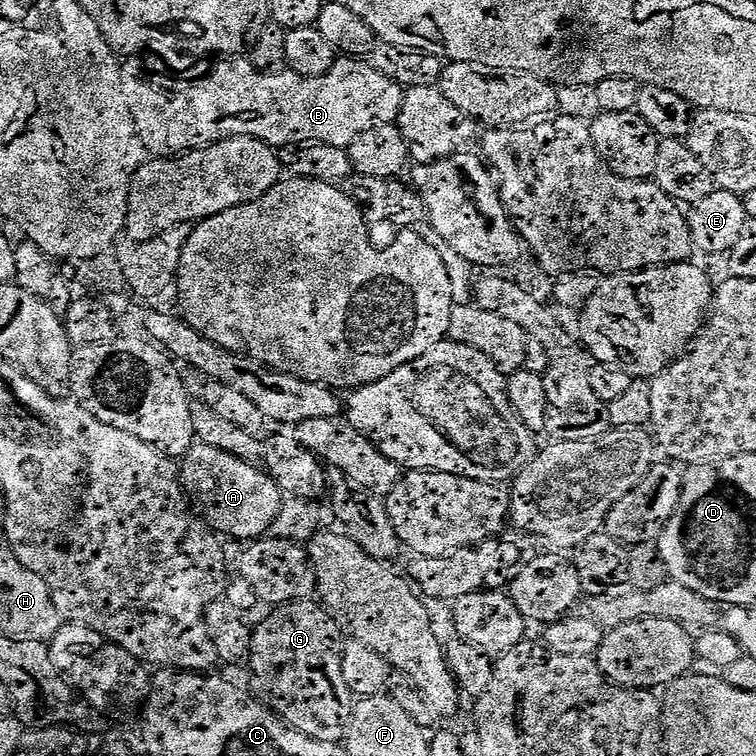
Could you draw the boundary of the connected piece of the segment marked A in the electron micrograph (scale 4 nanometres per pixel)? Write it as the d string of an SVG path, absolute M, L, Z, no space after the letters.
M216 442L200 443L193 443L183 457L182 476L190 485L194 496L196 491L195 499L204 503L203 511L212 527L221 533L233 532L236 536L263 537L279 514L282 503L279 483L267 471L259 472L254 465L244 461L247 459L241 458L227 447Z

